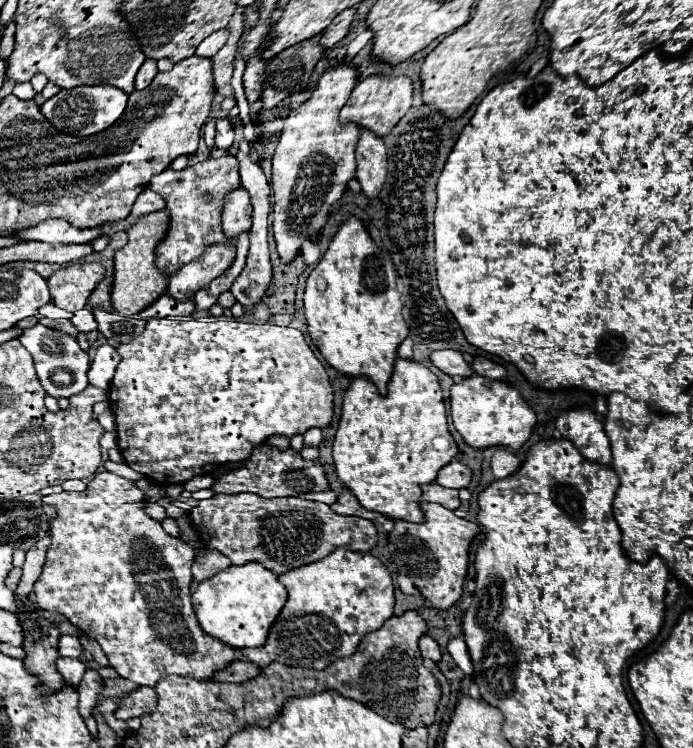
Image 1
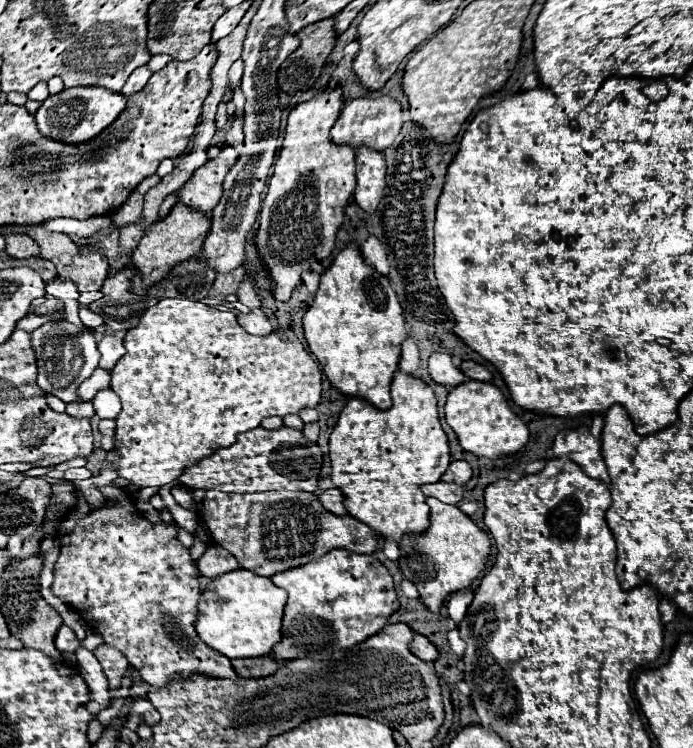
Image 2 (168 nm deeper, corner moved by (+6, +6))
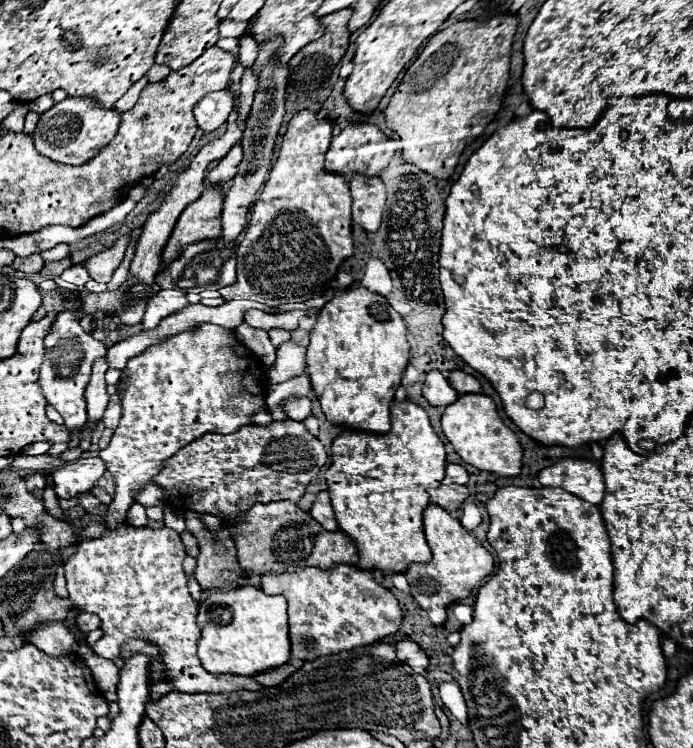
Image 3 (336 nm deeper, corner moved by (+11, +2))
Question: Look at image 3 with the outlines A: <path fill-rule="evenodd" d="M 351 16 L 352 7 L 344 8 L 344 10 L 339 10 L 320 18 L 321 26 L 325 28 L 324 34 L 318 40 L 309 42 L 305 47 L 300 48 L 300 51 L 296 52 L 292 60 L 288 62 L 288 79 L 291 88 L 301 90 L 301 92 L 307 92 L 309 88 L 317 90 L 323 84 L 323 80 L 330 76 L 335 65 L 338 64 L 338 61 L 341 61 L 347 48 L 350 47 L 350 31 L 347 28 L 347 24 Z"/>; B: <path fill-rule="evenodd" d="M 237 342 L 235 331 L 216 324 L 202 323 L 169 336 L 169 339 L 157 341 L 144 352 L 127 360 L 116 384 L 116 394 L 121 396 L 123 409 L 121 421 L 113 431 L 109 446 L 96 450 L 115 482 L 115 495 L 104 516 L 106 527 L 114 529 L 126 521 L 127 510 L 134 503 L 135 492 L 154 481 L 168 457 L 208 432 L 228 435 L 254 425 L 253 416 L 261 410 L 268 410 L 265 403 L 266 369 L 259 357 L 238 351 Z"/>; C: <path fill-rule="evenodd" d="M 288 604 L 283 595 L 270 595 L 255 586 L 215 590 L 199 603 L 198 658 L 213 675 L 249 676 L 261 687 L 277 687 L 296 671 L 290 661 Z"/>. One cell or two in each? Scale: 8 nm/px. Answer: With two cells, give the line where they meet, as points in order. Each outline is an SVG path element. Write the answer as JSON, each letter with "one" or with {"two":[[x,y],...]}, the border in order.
{"A":"one","B":"one","C":{"two":[[287,663],[259,671],[251,676]]}}

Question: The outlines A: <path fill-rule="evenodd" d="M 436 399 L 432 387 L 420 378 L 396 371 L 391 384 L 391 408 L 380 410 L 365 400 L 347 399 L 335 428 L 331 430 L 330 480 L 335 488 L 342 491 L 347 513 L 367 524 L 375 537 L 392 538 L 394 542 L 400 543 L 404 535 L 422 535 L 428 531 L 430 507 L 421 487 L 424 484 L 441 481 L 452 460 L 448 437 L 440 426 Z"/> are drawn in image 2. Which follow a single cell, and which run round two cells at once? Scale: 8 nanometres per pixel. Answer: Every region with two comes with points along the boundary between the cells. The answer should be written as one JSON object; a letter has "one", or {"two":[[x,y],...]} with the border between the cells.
{"A":"one"}

